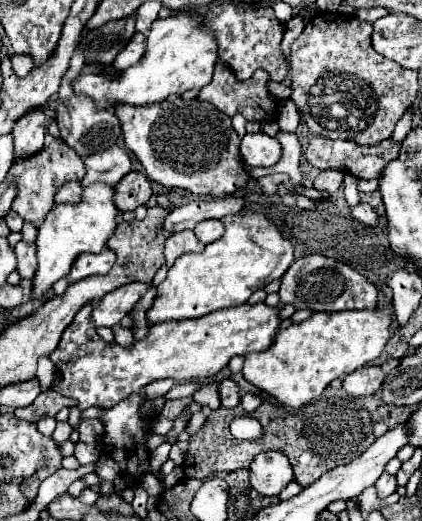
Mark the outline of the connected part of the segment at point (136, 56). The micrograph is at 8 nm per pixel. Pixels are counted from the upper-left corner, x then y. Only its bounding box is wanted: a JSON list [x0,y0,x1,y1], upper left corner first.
[114,33,146,69]

